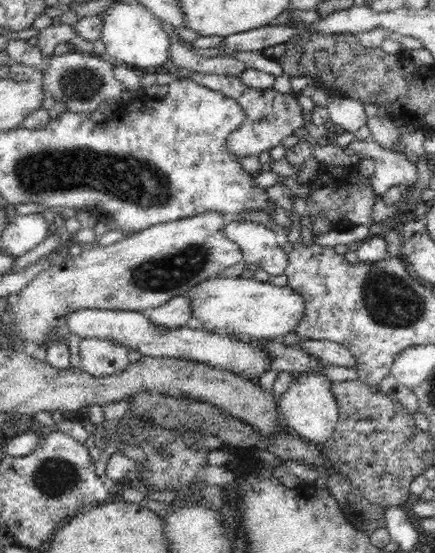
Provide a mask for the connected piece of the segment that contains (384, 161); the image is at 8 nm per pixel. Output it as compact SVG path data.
M354 137L343 151L347 155L359 155L362 160L374 159L375 170L370 176L370 182L372 182L372 190L379 196L386 193L393 185L418 183L418 169L415 162L408 159L406 154L400 154L394 149L384 149L371 139L359 141Z

